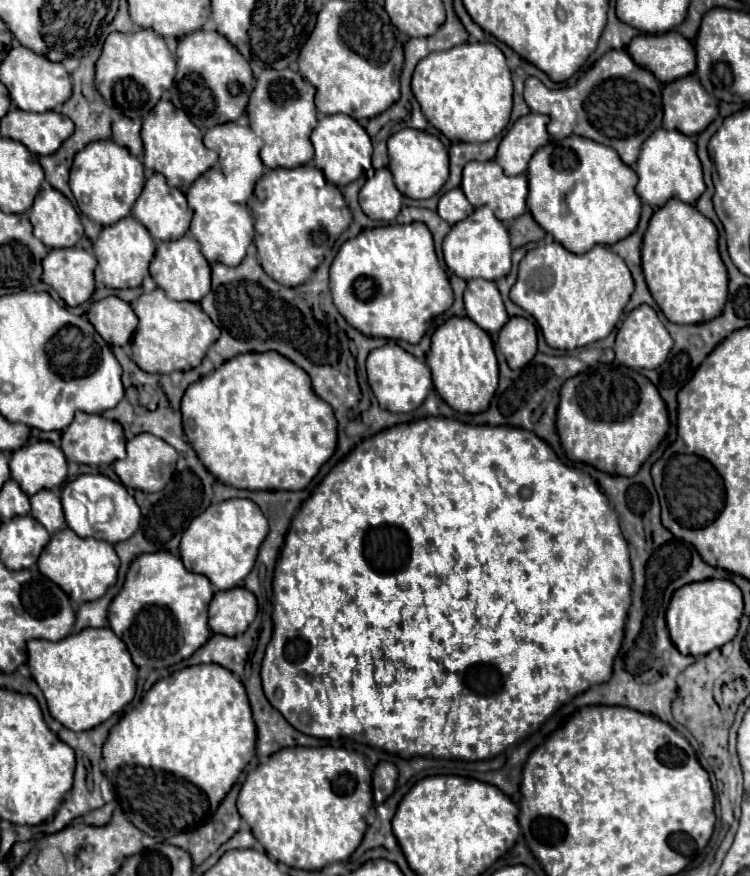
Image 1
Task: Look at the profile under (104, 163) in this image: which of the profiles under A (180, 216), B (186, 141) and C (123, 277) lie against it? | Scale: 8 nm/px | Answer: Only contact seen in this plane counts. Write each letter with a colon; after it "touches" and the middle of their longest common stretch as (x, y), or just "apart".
A: touches (138, 196)
B: touches (143, 165)
C: touches (117, 221)

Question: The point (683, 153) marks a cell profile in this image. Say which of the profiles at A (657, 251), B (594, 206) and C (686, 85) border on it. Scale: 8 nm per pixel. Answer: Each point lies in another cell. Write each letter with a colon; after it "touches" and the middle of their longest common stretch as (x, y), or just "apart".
A: touches (676, 199)
B: touches (635, 187)
C: touches (679, 132)

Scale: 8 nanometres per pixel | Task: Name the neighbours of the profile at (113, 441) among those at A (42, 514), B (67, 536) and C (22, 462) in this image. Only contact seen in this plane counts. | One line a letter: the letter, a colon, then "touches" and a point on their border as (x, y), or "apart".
A: apart
B: apart
C: touches (63, 454)

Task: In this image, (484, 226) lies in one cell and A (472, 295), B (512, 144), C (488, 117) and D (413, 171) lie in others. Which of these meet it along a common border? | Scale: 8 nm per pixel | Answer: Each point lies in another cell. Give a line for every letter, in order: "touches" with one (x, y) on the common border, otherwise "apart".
A: touches (481, 279)
B: apart
C: apart
D: apart

